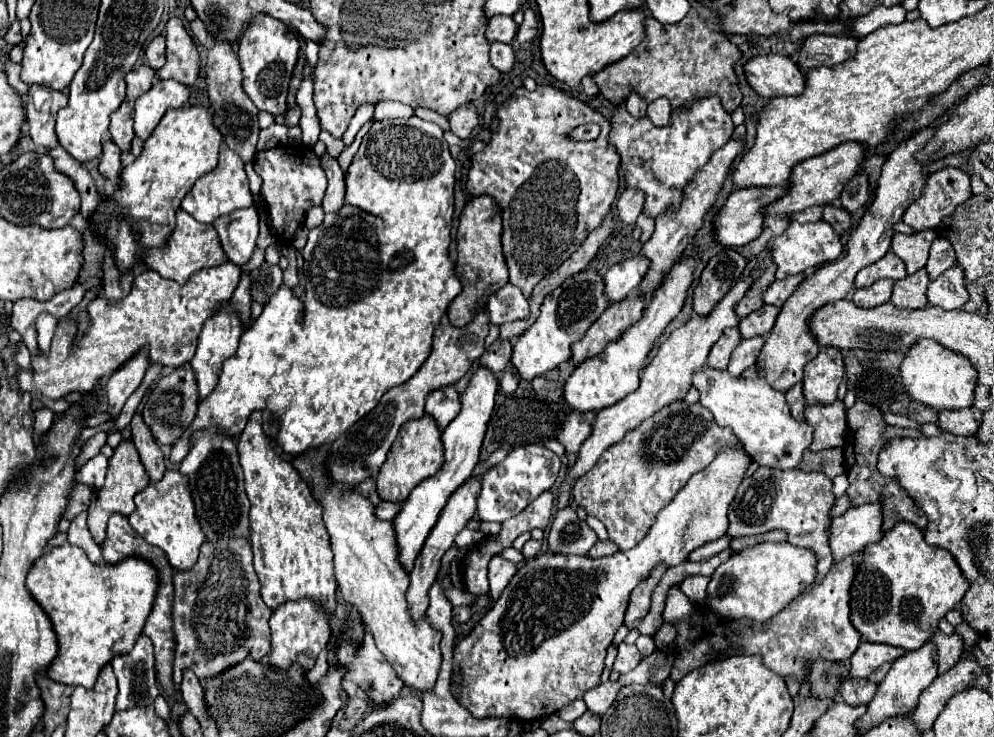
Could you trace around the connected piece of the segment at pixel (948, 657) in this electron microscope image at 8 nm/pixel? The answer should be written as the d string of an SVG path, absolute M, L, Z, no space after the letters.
M937 632L933 638L931 638L935 644L937 644L937 656L939 656L939 674L947 672L949 668L953 668L957 664L957 660L961 658L963 654L963 638L953 632L953 634L943 634L943 632Z

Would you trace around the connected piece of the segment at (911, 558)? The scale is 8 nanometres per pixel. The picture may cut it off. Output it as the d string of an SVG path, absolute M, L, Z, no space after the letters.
M897 522L879 542L865 546L863 560L857 566L857 574L851 584L851 624L867 642L917 650L935 634L939 620L963 600L967 590L969 582L965 580L955 558L945 548L927 544L923 532L915 524Z

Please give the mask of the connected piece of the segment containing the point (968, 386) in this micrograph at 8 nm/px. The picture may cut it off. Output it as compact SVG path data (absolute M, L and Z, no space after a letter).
M921 338L911 346L909 354L901 362L901 378L909 396L937 410L959 410L973 404L973 390L977 386L977 370L971 360L943 348L935 340Z

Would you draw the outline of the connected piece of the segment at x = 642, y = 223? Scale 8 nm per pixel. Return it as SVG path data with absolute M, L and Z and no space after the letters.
M641 214L641 216L637 218L637 226L643 230L643 234L641 234L641 242L645 242L645 240L647 240L647 238L653 234L655 222L653 222L653 218L649 218L649 216Z

